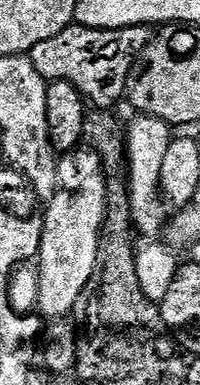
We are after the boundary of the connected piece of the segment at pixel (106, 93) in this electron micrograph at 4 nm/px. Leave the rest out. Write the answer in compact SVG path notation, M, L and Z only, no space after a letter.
M76 23L68 25L52 39L43 39L27 54L35 71L46 82L66 81L81 93L86 102L96 108L112 110L113 104L124 98L127 79L137 56L149 46L151 29L148 25L132 25L122 29L88 29Z

